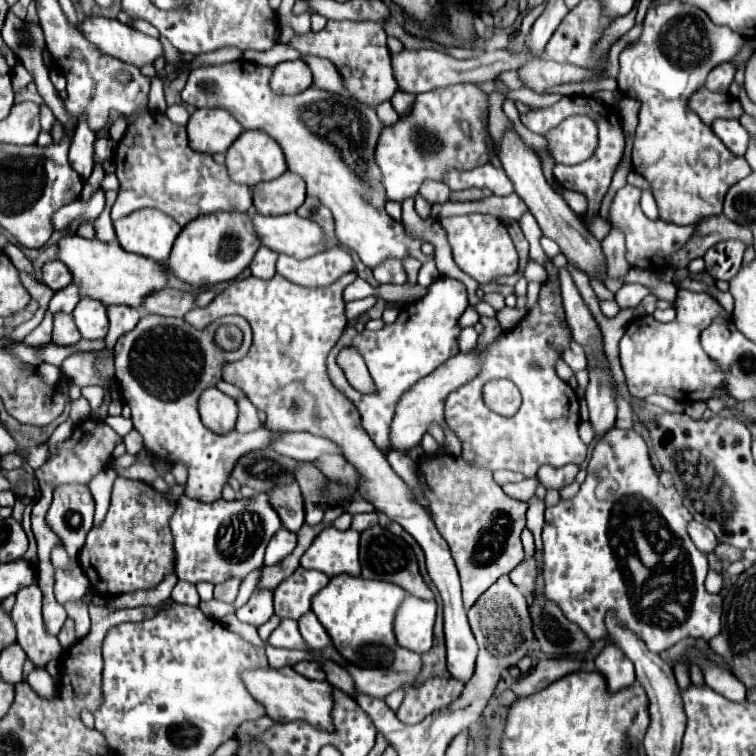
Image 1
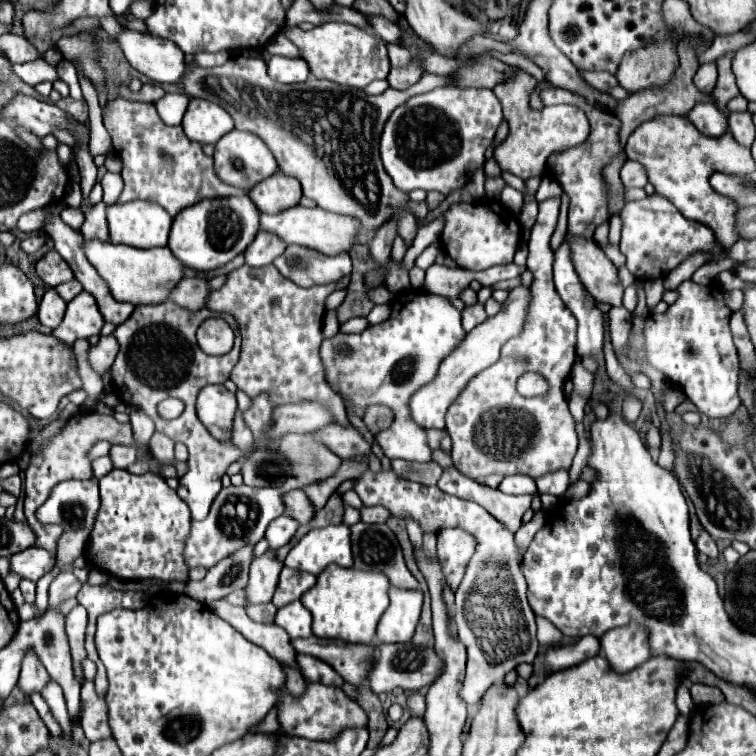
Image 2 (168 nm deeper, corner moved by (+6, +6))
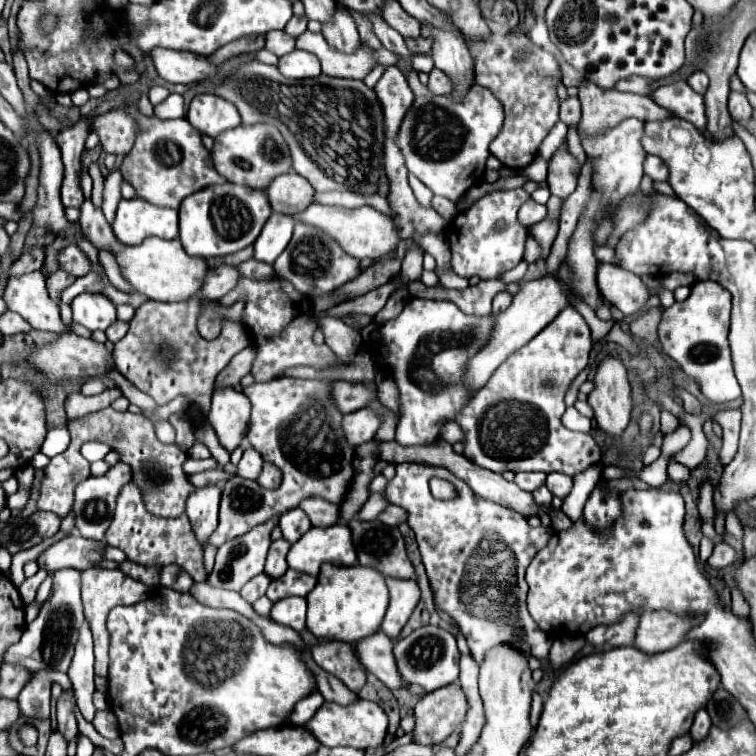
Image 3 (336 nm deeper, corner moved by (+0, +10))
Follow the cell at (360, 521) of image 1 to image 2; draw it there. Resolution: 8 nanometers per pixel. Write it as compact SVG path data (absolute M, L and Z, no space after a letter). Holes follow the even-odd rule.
M364 506L360 510L360 514L362 514L362 522L366 522L366 524L384 524L390 516L390 512L384 506L372 506L372 508Z

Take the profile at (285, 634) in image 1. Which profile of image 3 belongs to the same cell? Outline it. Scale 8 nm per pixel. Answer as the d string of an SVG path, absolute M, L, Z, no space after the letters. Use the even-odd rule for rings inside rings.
M376 632L354 644L354 652L362 668L382 680L390 690L404 688L404 680L398 674L396 662L392 660L392 640L384 632Z

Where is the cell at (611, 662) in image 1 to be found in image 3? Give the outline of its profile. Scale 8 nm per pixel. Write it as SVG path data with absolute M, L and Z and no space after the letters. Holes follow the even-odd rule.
M642 612L632 646L644 654L666 652L684 640L694 622L690 616L674 616L672 612Z

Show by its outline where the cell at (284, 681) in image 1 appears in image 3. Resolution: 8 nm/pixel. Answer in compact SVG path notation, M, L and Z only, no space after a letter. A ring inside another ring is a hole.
M358 698L352 704L340 706L334 702L324 702L320 706L320 710L312 716L312 720L308 720L304 724L304 728L308 728L308 732L312 732L320 744L324 746L352 746L352 748L378 748L384 742L386 736L386 728L388 728L388 720L386 714L382 712L382 708L370 700L362 700Z

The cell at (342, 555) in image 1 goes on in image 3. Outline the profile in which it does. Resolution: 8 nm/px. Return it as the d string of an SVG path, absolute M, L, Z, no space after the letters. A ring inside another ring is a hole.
M334 524L328 528L310 528L288 552L288 566L318 576L324 562L336 566L354 566L356 552L346 524Z

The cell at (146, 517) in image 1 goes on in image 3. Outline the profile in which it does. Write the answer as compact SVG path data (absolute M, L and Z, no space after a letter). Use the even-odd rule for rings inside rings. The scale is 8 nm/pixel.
M134 482L124 484L122 492L118 494L116 510L106 530L106 544L120 548L126 554L126 558L136 564L142 566L178 564L192 576L194 582L206 580L206 572L202 564L202 544L198 544L198 538L194 536L188 516L182 514L176 518L160 518L150 514L144 506L142 490Z

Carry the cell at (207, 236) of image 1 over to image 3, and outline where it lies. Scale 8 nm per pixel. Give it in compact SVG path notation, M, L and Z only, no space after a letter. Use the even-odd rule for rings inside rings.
M232 182L204 188L192 196L186 196L180 204L180 242L190 256L214 258L236 254L238 250L254 244L270 214L272 208L268 208L268 196L264 190L254 190Z

